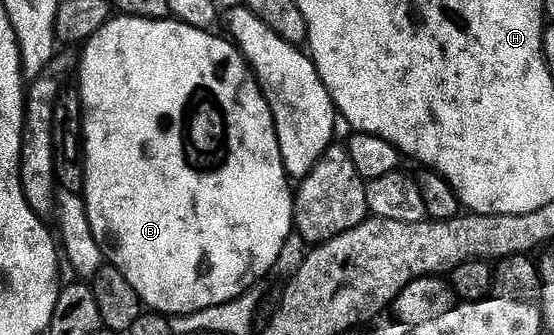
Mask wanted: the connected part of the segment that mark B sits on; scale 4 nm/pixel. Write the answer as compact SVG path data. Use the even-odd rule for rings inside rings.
M116 16L109 20L89 42L84 43L82 53L78 58L78 75L80 74L78 93L82 103L82 145L84 147L84 193L82 197L88 209L88 219L90 220L90 228L94 232L94 240L100 245L100 253L106 259L107 265L114 267L128 281L130 288L134 288L134 292L140 297L141 303L149 311L159 312L165 316L183 316L185 314L193 314L199 310L205 310L206 308L214 308L215 306L227 307L235 298L240 298L243 294L249 293L253 289L252 285L259 278L266 277L275 268L276 261L279 260L280 253L284 250L284 241L290 236L293 237L294 234L292 224L294 190L290 185L290 179L282 160L282 148L278 144L278 132L276 131L270 104L264 98L264 93L260 90L259 84L256 83L248 63L244 61L244 55L240 53L239 49L227 37L224 37L225 39L215 38L214 35L215 33L199 30L198 28L190 28L186 24L175 20L155 22L145 18Z

